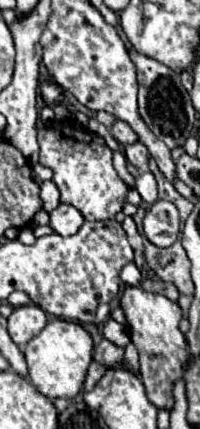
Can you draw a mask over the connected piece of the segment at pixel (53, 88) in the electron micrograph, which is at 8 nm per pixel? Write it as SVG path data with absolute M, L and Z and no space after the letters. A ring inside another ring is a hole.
M43 82L41 84L41 94L43 94L43 100L45 104L57 104L61 102L61 88L57 84L49 84L49 82Z

